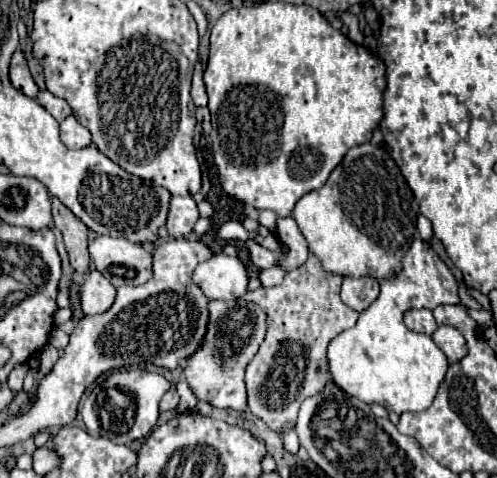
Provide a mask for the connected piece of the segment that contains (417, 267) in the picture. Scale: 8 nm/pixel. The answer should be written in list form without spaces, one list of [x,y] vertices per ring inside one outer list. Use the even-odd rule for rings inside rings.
[[[415,239],[401,259],[401,271],[393,279],[383,279],[381,281],[381,293],[379,297],[359,315],[359,321],[355,327],[339,333],[333,343],[329,345],[329,371],[333,381],[349,395],[365,401],[365,403],[379,403],[387,411],[395,411],[397,415],[405,411],[425,411],[431,401],[435,399],[435,393],[439,389],[439,383],[443,381],[449,361],[445,353],[429,341],[419,341],[415,333],[403,333],[397,331],[397,323],[403,323],[403,313],[407,309],[435,309],[437,305],[459,305],[459,295],[457,295],[457,281],[451,275],[451,271],[445,267],[445,263],[437,257],[437,253],[431,249],[429,243]]]

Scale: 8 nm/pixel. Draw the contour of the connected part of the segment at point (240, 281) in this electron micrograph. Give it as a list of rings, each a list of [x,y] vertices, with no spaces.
[[[219,253],[195,269],[193,281],[209,299],[239,299],[247,293],[249,275],[239,257]]]

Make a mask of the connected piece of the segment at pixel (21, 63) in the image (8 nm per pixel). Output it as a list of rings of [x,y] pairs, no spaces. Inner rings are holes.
[[[15,51],[13,57],[11,57],[11,67],[9,67],[9,77],[11,77],[11,83],[17,91],[25,93],[27,97],[35,97],[37,95],[37,85],[33,83],[31,79],[31,73],[29,73],[29,67],[27,67],[27,61],[23,57],[21,51]]]

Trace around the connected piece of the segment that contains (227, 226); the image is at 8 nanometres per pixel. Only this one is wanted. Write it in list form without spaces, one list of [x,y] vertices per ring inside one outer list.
[[[227,221],[219,227],[219,239],[223,241],[235,241],[235,239],[241,239],[241,241],[247,241],[249,237],[253,237],[253,233],[245,231],[243,225],[239,221]]]

